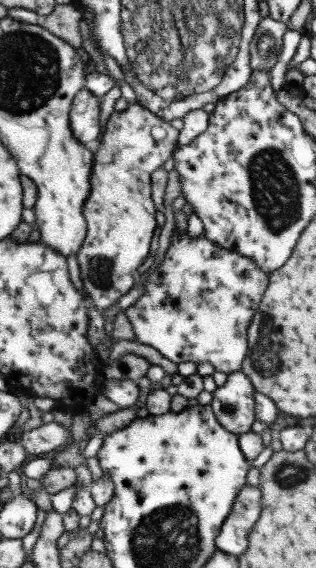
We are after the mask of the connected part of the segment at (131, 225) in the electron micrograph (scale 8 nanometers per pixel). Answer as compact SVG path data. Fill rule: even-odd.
M137 101L128 105L125 110L115 111L109 116L108 124L102 132L102 136L99 140L99 148L97 152L94 153L95 156L95 167L94 172L92 172L92 191L91 196L87 199L87 206L84 210L84 216L87 218L88 223L88 234L86 240L84 241L84 247L80 248L77 255L77 260L79 261L80 268L82 269L82 280L85 283L85 290L92 296L95 306L103 313L108 307L112 307L122 295L126 295L134 285L138 282L138 275L143 271L149 262L149 256L153 253L153 248L155 246L156 238L158 235L158 221L156 221L157 207L155 205L155 199L153 197L152 189L152 174L172 157L172 153L176 153L176 145L180 145L179 137L181 130L172 127L168 121L161 118L158 114L155 114L147 106L140 105Z

